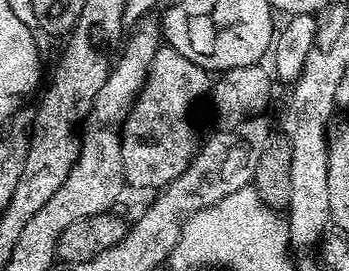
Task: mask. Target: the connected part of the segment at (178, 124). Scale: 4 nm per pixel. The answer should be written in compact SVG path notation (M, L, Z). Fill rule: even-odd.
M165 44L158 47L156 56L150 65L150 73L146 76L146 83L142 86L142 91L138 94L138 99L134 102L134 107L130 109L130 115L126 118L126 124L122 128L122 159L124 160L124 172L122 174L126 177L127 187L133 188L133 186L135 186L138 190L146 189L152 190L151 192L158 192L162 190L163 187L166 187L170 181L176 180L185 169L189 168L190 163L194 159L194 155L200 147L200 138L194 135L194 122L190 119L190 113L193 112L194 105L196 105L205 94L207 97L208 82L206 86L206 78L208 78L207 70L200 68L196 64L192 64L192 60L188 60L188 56L180 56L180 52L176 52L176 48Z

